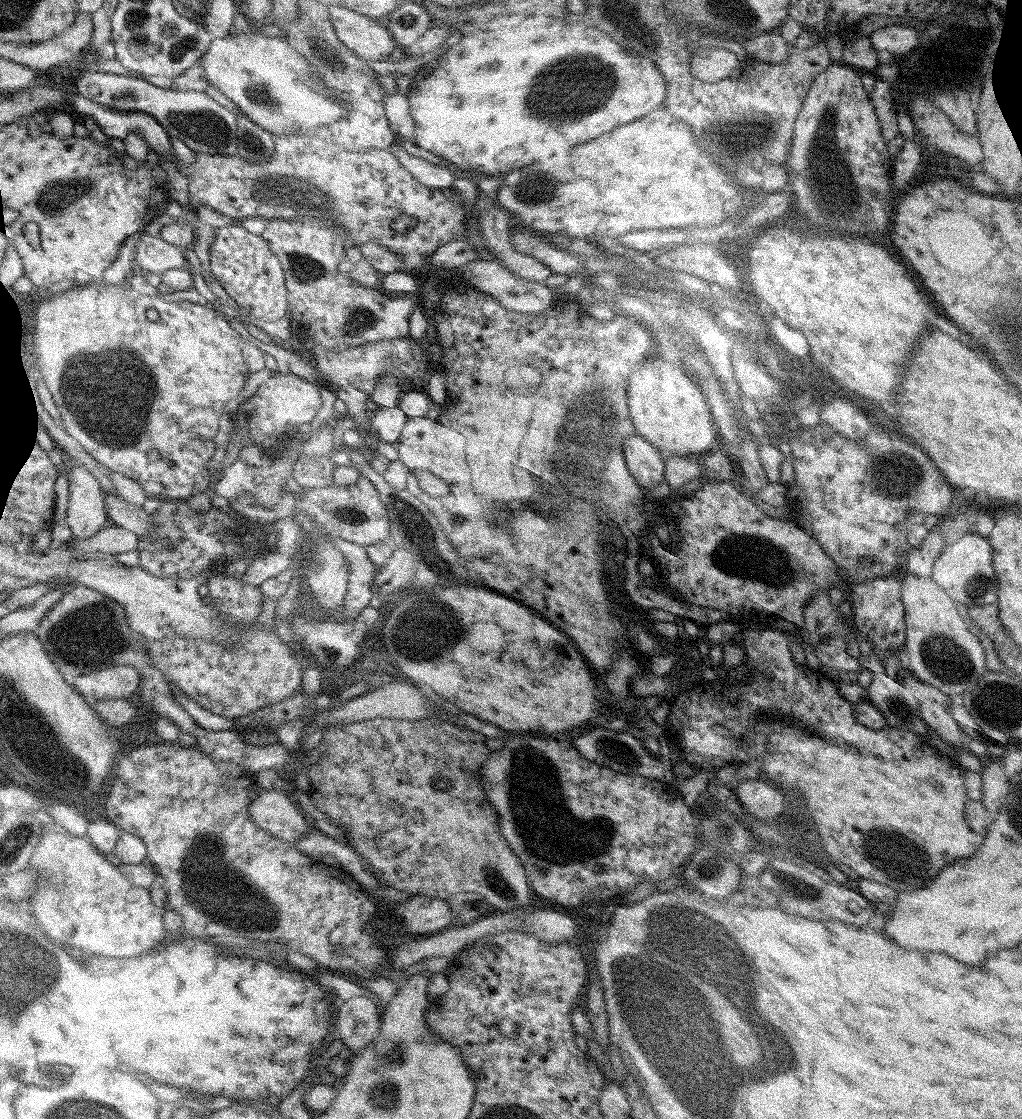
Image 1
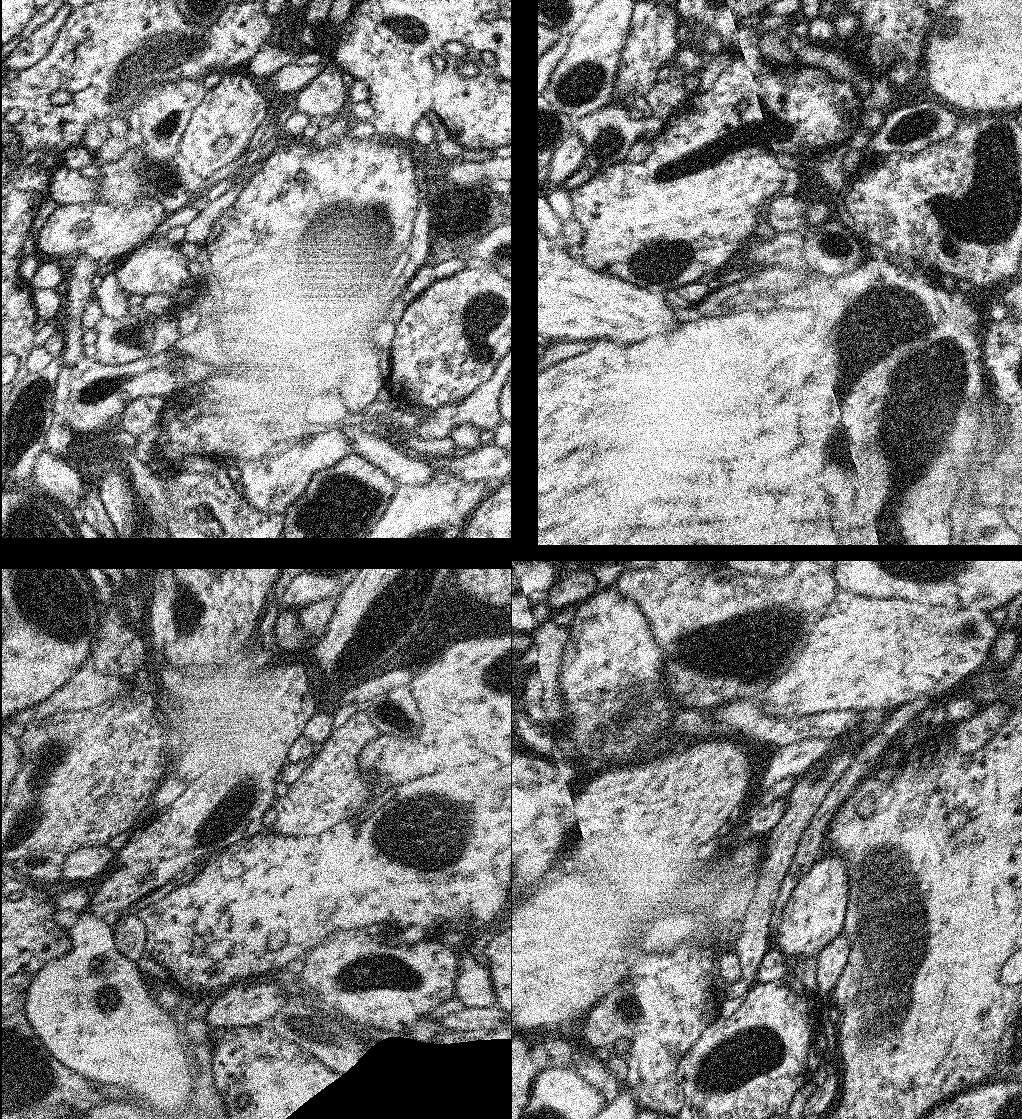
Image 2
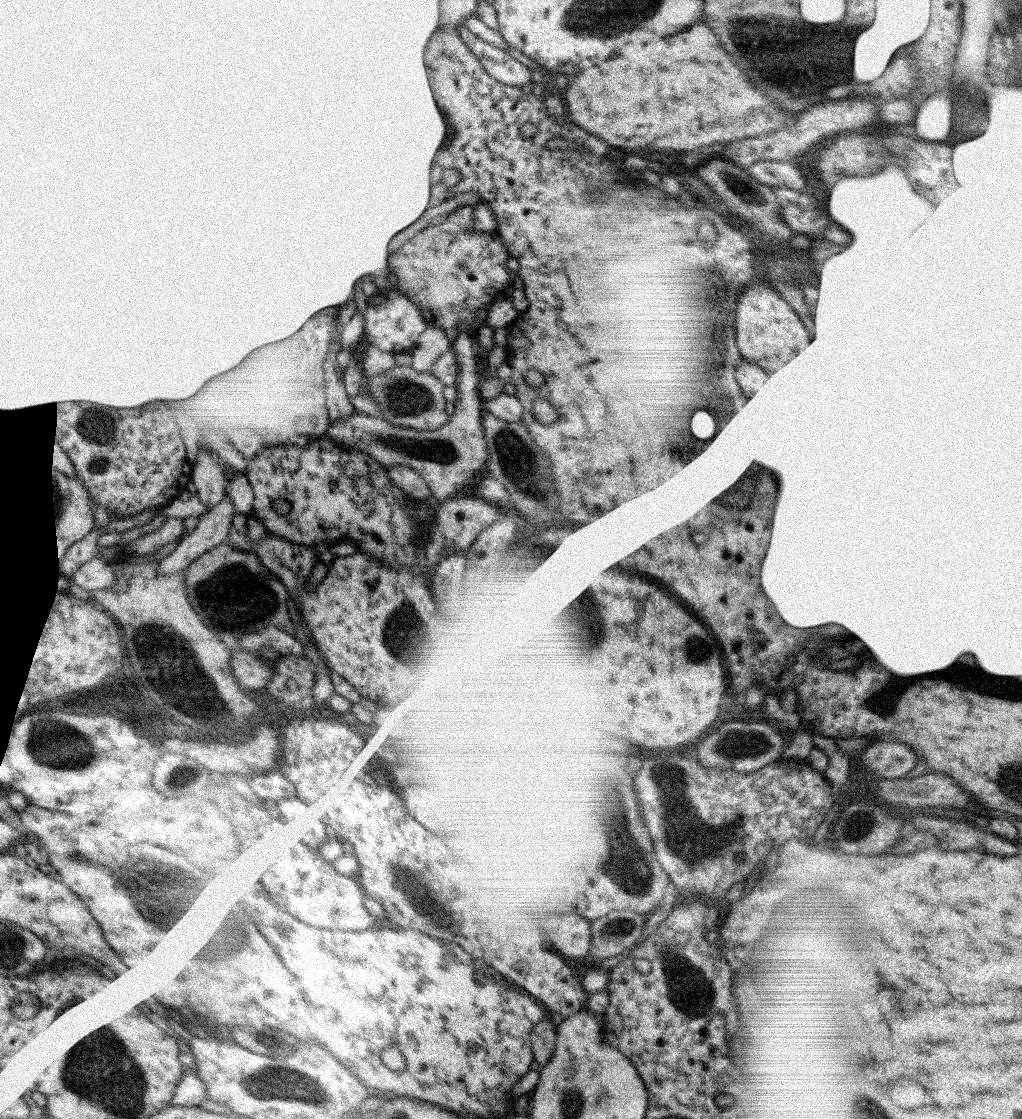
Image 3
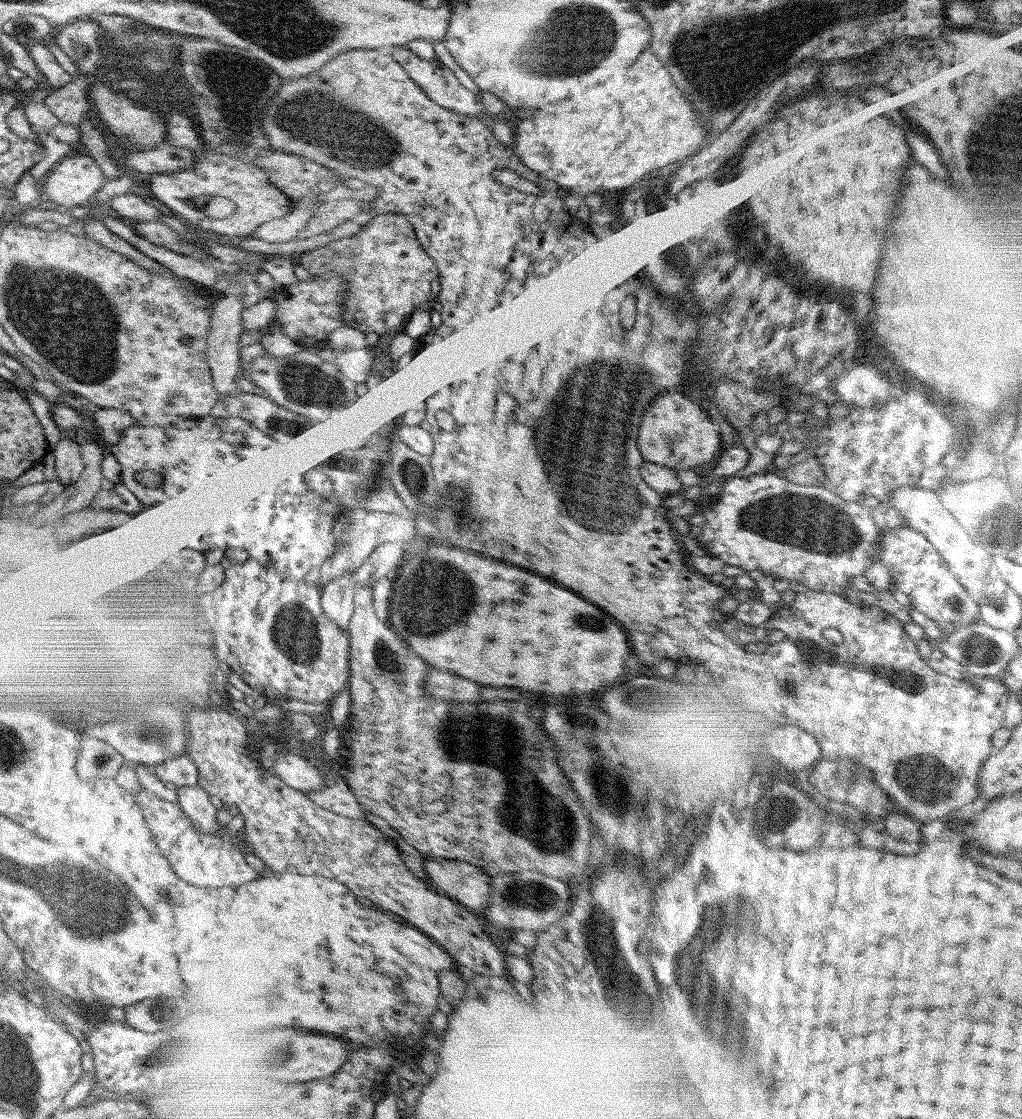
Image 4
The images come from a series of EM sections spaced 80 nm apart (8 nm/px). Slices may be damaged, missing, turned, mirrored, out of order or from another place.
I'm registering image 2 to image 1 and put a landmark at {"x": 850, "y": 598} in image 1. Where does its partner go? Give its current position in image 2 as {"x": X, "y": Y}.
{"x": 676, "y": 18}

